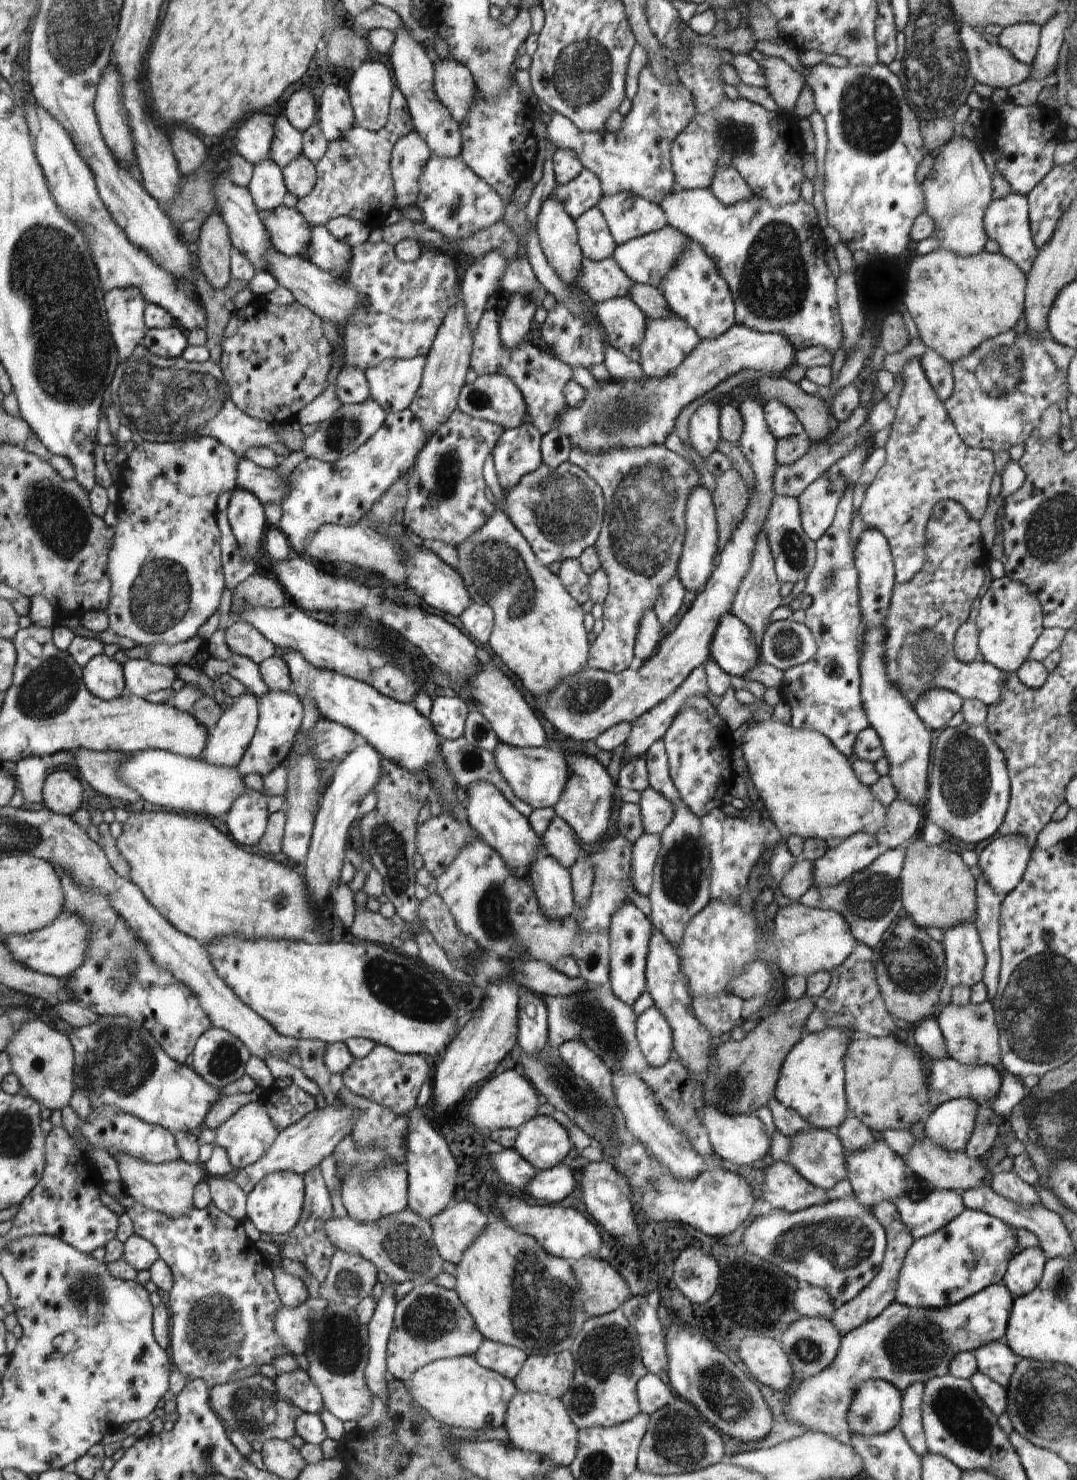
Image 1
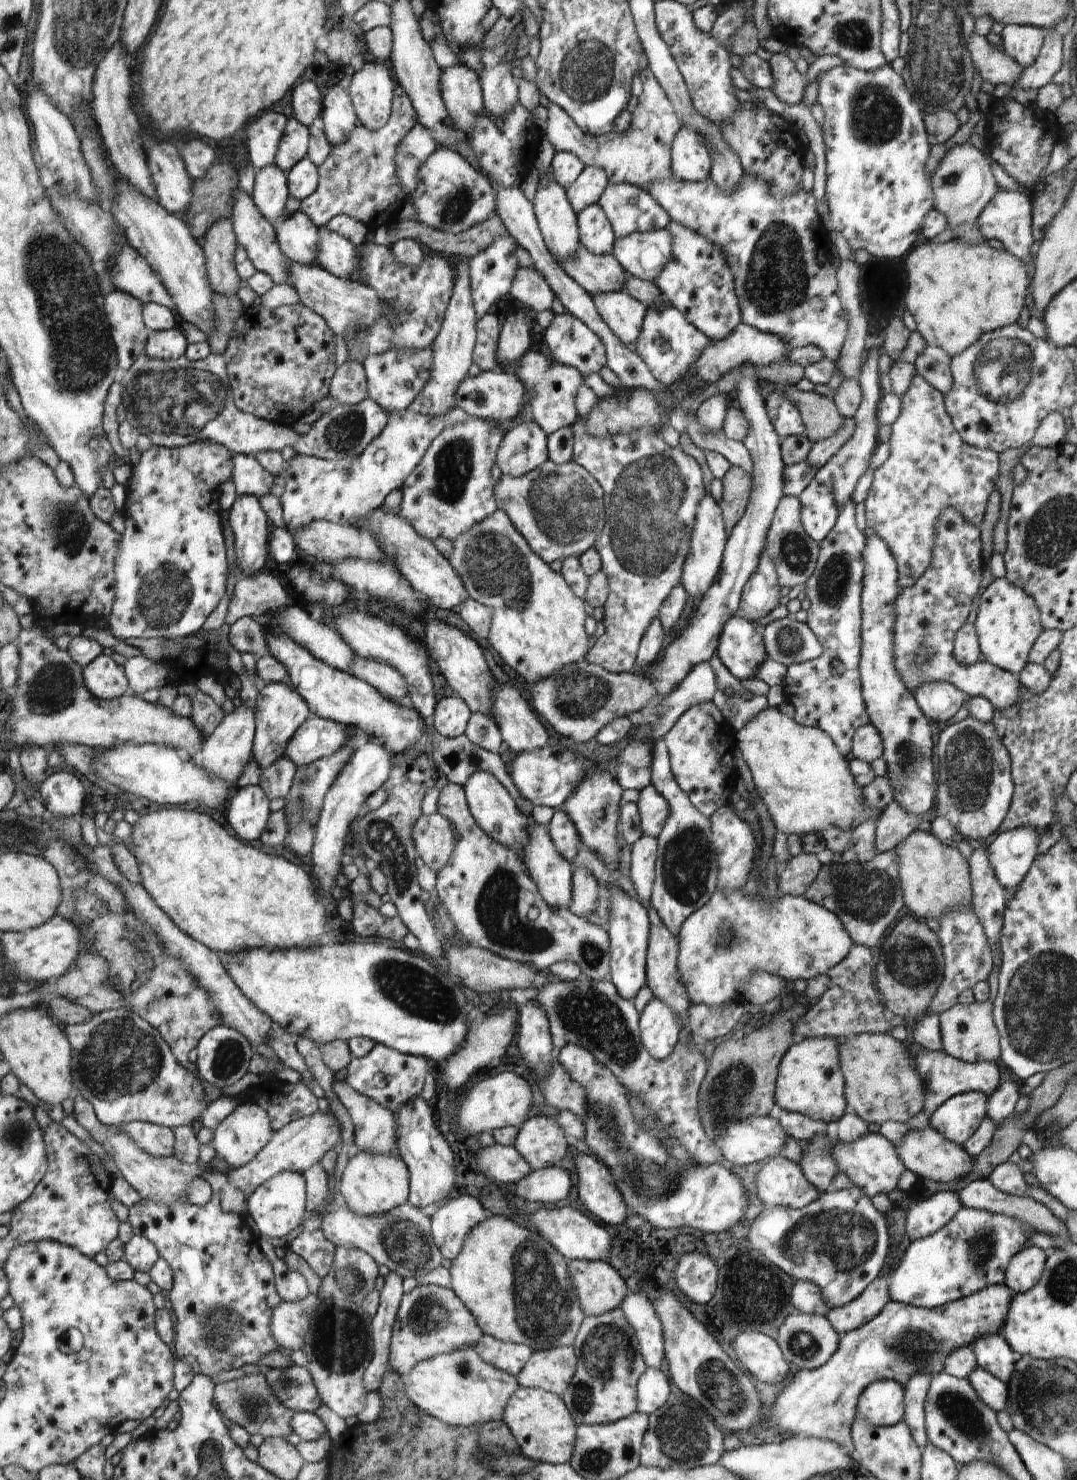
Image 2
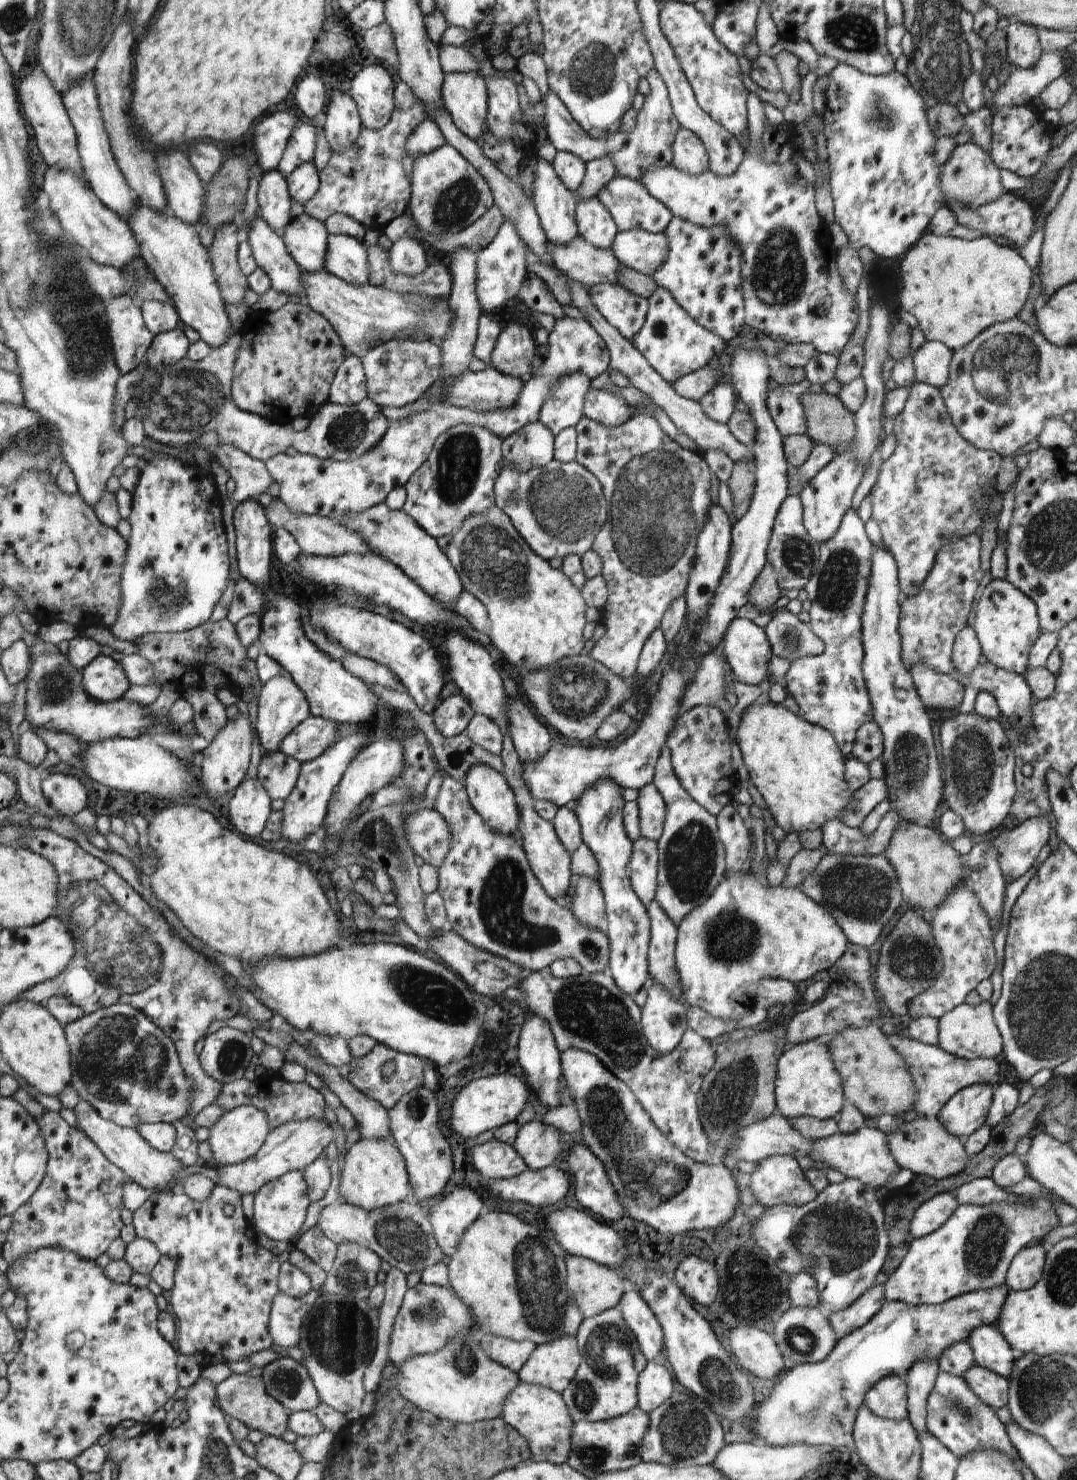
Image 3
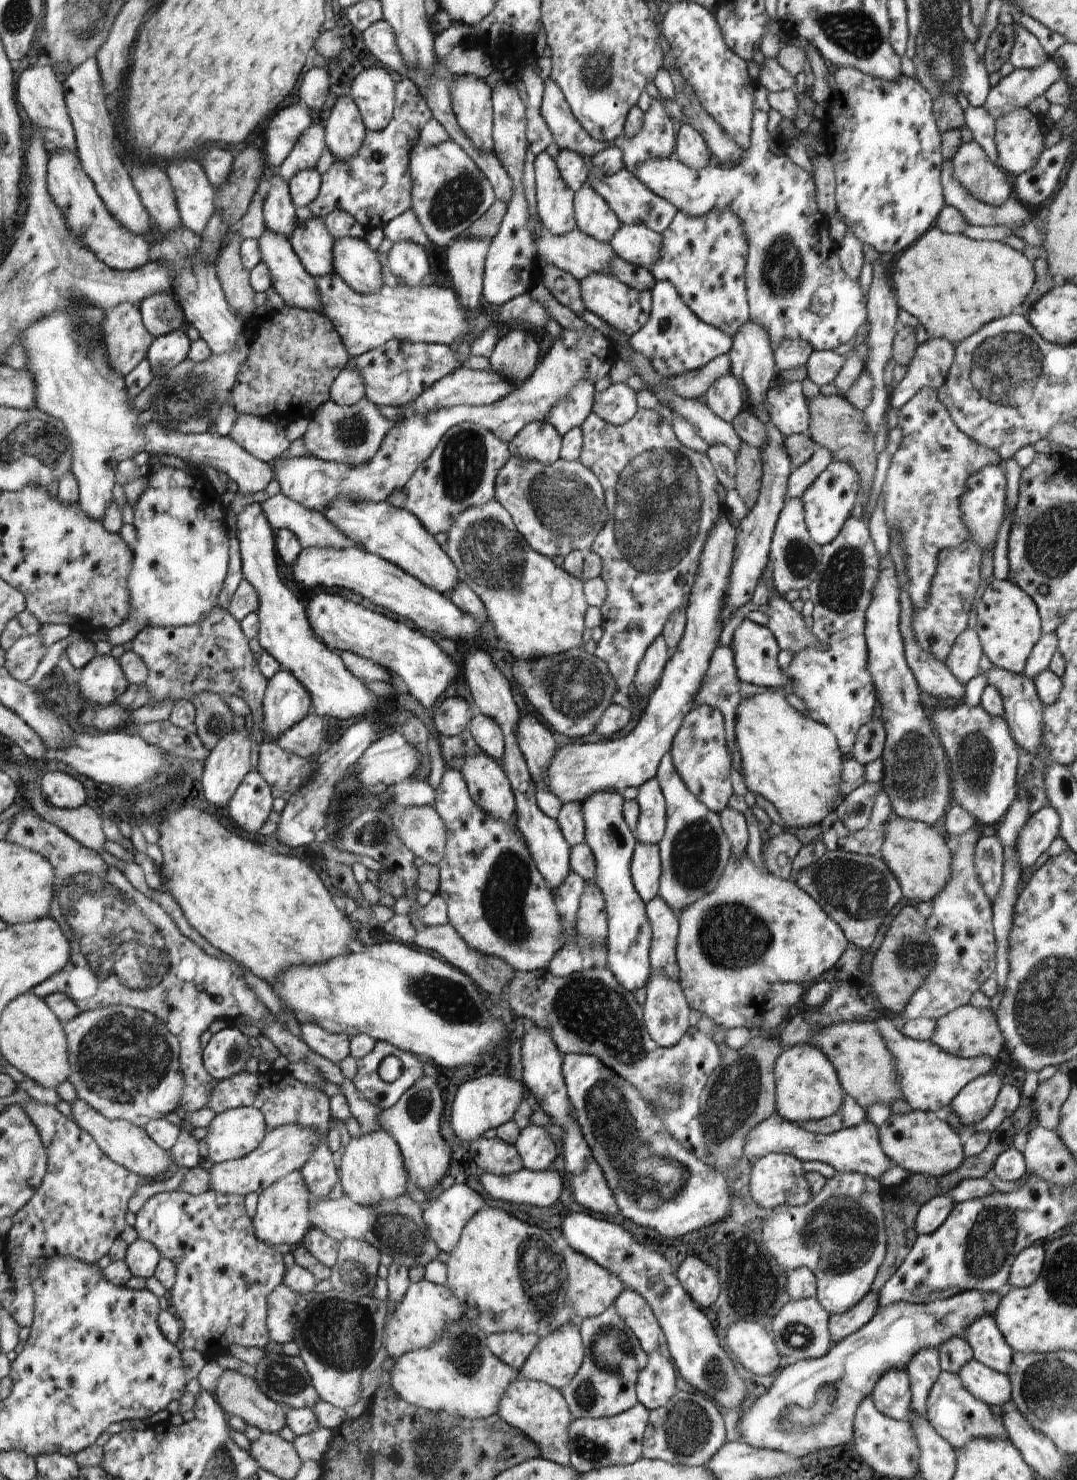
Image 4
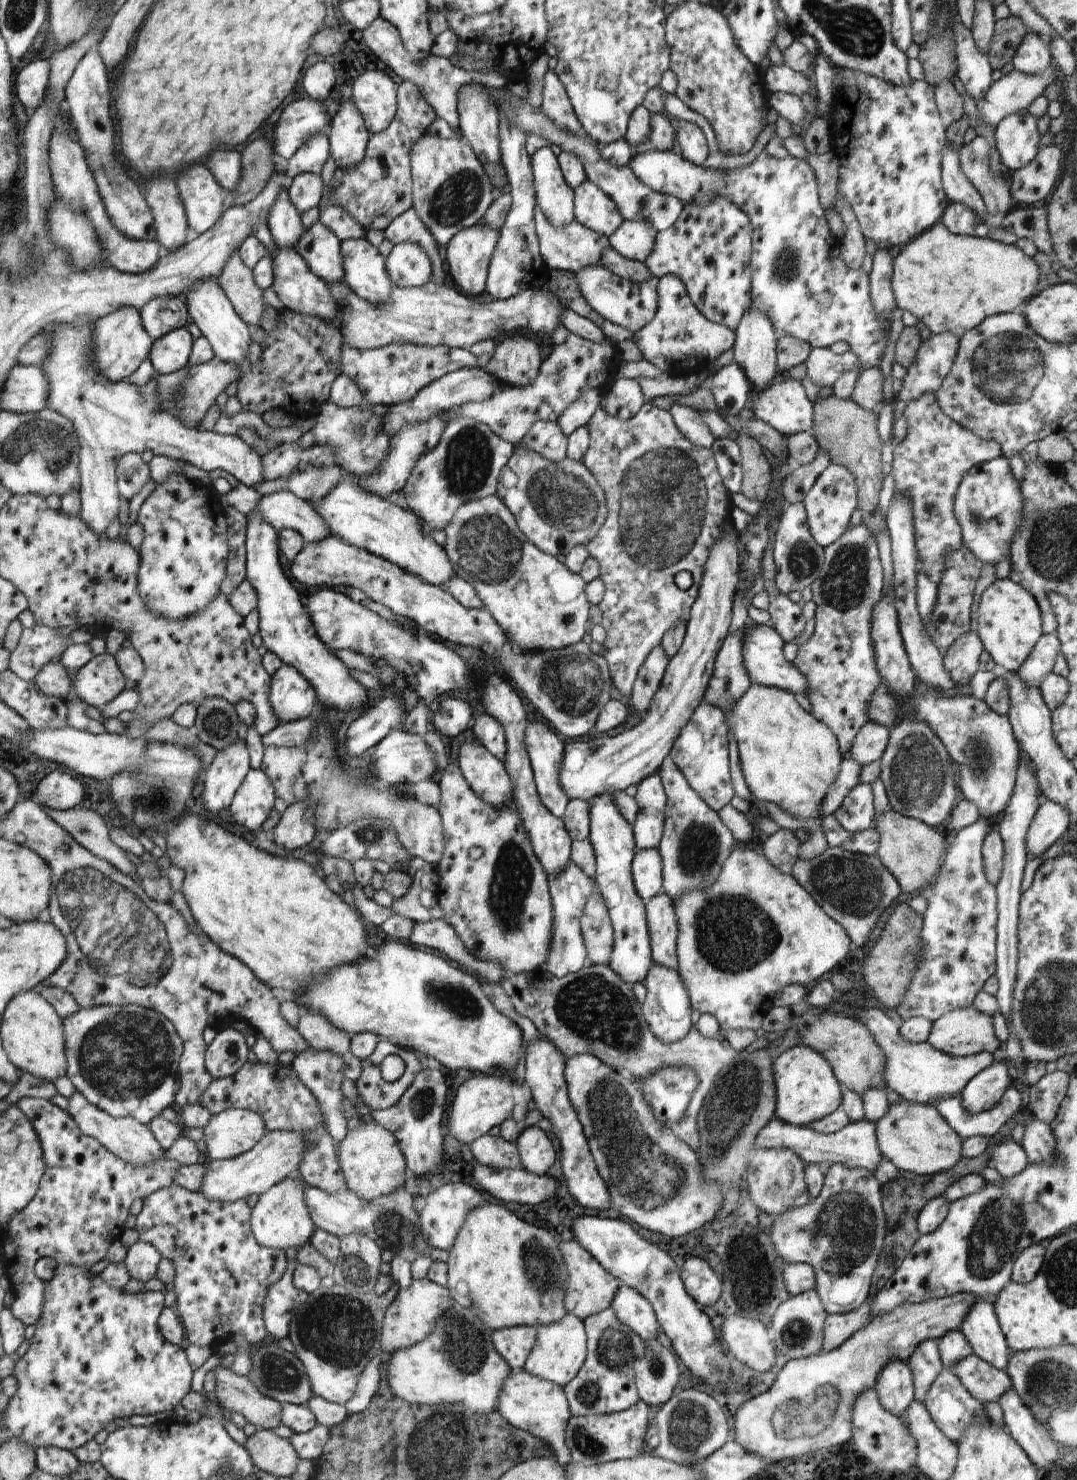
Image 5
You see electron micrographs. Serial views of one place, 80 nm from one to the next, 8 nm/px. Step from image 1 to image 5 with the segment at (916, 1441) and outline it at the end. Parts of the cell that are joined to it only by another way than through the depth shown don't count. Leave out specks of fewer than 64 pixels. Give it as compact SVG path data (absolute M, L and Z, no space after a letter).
M938 1339L921 1342L912 1356L906 1360L912 1371L914 1398L924 1404L928 1390L937 1376L945 1369L939 1353Z

